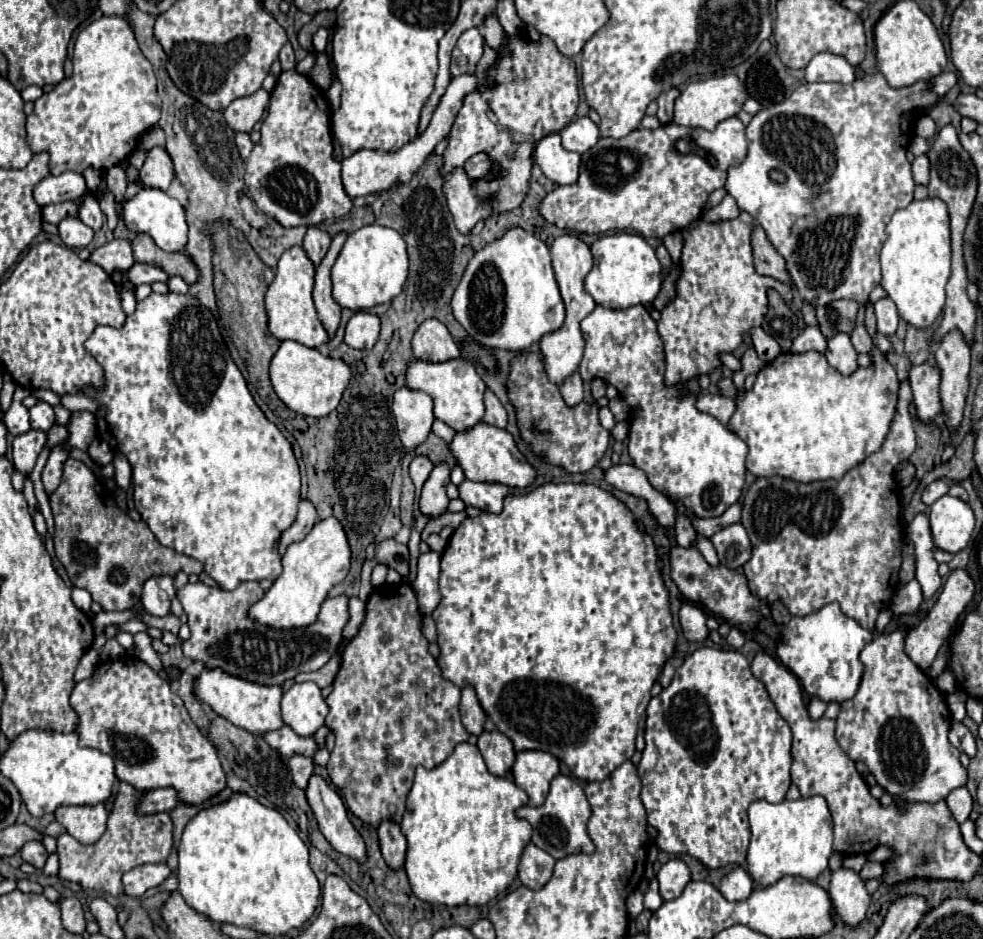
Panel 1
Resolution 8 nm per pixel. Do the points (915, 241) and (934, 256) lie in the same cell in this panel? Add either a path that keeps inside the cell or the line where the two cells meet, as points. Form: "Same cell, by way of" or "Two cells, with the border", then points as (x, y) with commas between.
Same cell, by way of (921, 251)

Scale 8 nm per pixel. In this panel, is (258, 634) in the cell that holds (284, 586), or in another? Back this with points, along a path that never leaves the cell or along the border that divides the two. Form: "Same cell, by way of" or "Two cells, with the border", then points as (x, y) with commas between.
Two cells, with the border (264, 592), (263, 598), (248, 610), (249, 619), (261, 623), (261, 625), (271, 627), (271, 629), (283, 631), (308, 627)

